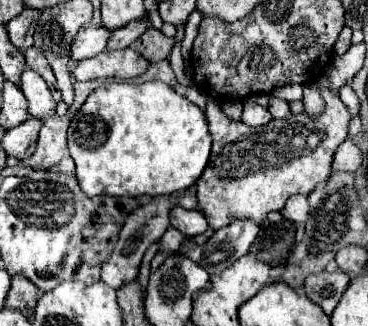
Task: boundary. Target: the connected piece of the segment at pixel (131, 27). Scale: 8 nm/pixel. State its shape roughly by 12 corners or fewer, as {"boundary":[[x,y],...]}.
{"boundary":[[149,20],[131,22],[111,32],[107,50],[131,46]]}

